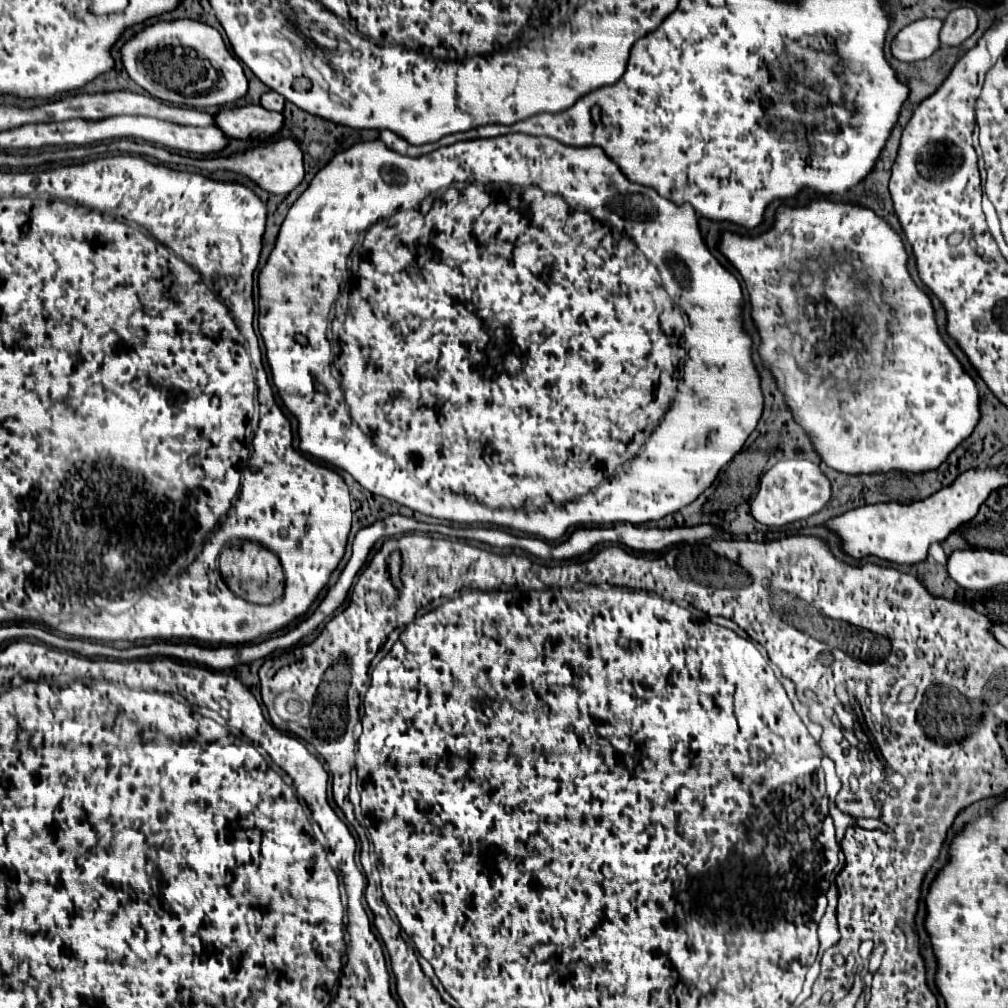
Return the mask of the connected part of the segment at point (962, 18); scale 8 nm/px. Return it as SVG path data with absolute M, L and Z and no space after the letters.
M956 8L952 10L940 30L940 42L948 46L960 46L966 38L976 32L978 18L972 8Z

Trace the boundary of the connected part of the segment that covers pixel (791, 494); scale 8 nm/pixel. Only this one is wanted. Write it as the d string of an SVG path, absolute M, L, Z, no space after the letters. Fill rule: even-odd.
M782 460L762 476L760 490L750 504L750 514L764 526L784 526L820 512L828 504L830 494L830 482L816 464L808 460Z

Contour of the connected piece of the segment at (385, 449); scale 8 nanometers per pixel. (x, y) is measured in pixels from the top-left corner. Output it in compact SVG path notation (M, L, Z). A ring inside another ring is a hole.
M506 134L506 136L496 136L496 138L484 138L484 140L456 142L452 146L438 148L432 154L426 154L426 156L420 156L420 158L410 158L410 156L402 156L402 154L390 150L380 140L358 142L352 148L336 154L314 176L314 180L310 182L306 192L292 204L286 220L282 222L276 246L274 246L266 266L262 268L262 272L258 276L258 286L260 286L258 324L260 324L260 334L264 338L264 344L266 344L266 358L268 358L268 364L270 364L270 370L272 370L272 380L278 388L280 398L284 400L286 408L298 420L300 450L306 452L306 454L312 454L316 458L322 458L336 468L342 468L342 470L350 472L354 476L354 480L358 484L362 484L366 490L370 490L372 494L386 496L392 502L398 502L402 506L408 506L416 512L422 512L426 516L434 516L434 518L440 518L440 520L450 520L450 522L458 522L458 524L496 524L496 526L502 526L502 528L512 528L512 530L522 530L522 532L528 532L528 534L536 534L536 536L542 536L546 540L558 540L566 534L568 528L582 526L582 524L612 524L612 522L644 524L644 522L650 522L650 520L660 520L666 514L672 514L672 512L684 508L686 504L690 504L692 500L696 500L712 484L712 480L716 478L720 468L724 464L728 464L734 458L734 454L740 452L746 438L752 434L752 430L756 428L756 424L762 416L762 402L764 400L762 400L762 392L760 392L760 376L758 376L758 372L754 368L754 362L752 362L752 340L742 328L742 316L740 316L742 288L740 288L738 280L706 248L706 244L702 240L702 234L700 234L700 228L698 228L698 216L692 210L692 206L688 206L688 204L674 206L670 200L662 198L654 188L630 182L628 178L624 178L620 168L604 154L604 150L600 150L600 146L574 148L574 146L564 146L564 144L560 144L560 142L556 142L548 136ZM332 308L336 310L334 318L332 318L332 336L334 336L334 340L340 340L340 344L346 346L340 352L340 356L334 360L334 364L336 364L336 368L340 370L340 376L342 376L340 384L330 374L332 350L330 350L330 342L328 342L328 316L330 316ZM376 320L378 320L378 356L372 356L370 350L376 350Z

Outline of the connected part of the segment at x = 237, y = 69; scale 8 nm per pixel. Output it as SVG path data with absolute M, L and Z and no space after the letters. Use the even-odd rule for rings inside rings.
M190 18L160 20L146 26L124 42L120 60L128 76L148 94L180 106L220 108L236 102L248 90L242 64L228 52L222 34L214 26Z

